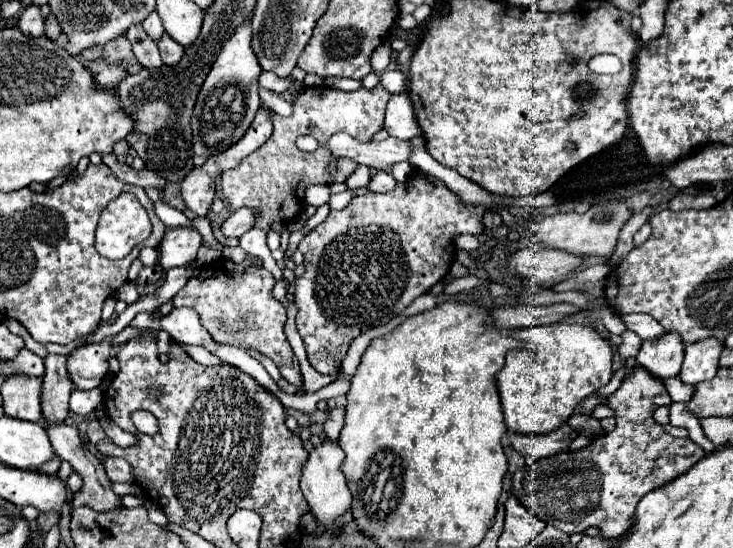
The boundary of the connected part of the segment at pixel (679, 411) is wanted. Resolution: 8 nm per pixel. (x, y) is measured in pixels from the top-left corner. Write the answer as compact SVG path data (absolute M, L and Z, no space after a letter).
M671 403L669 405L669 423L675 427L685 427L689 429L689 437L701 445L705 449L705 453L711 453L711 449L715 449L715 445L705 437L699 419L687 411L687 407L683 403Z

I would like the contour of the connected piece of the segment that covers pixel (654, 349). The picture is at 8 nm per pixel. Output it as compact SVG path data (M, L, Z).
M665 333L659 339L647 339L637 355L639 367L649 371L655 379L665 381L679 375L683 361L683 341L677 333Z

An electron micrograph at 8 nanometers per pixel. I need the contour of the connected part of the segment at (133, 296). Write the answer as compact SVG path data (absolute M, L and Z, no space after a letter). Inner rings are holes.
M127 281L127 283L125 283L119 291L117 291L117 299L125 301L127 305L137 303L137 301L139 301L139 291L137 291L137 285L135 285L135 283L131 283L131 281Z

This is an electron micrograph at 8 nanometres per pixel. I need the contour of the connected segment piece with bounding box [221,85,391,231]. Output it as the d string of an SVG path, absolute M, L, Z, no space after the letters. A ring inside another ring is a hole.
M377 85L375 89L359 89L353 93L345 93L333 87L305 87L293 103L293 115L281 117L271 115L273 135L263 143L255 153L247 155L235 169L225 171L221 175L221 193L229 205L229 213L235 213L241 207L249 207L255 211L255 229L271 231L273 223L293 221L305 207L305 191L311 185L331 185L345 183L347 177L357 169L357 163L349 157L337 159L339 171L337 175L327 173L327 163L333 161L333 153L327 147L331 135L345 131L357 141L371 141L371 137L383 129L385 105L389 101L389 93ZM301 135L311 135L317 139L319 147L313 153L301 151L295 141Z

